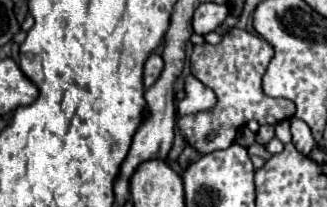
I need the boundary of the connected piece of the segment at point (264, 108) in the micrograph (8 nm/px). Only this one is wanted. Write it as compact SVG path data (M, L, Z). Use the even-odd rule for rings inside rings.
M230 29L224 33L218 45L202 43L196 45L190 57L192 75L198 77L204 85L208 85L216 93L216 105L210 111L179 117L176 121L178 131L186 137L186 143L196 149L200 155L210 151L226 149L236 141L240 127L248 121L256 119L260 125L276 125L294 115L294 103L288 99L272 99L262 91L262 75L270 59L274 57L274 49L262 37L252 35L244 29Z

